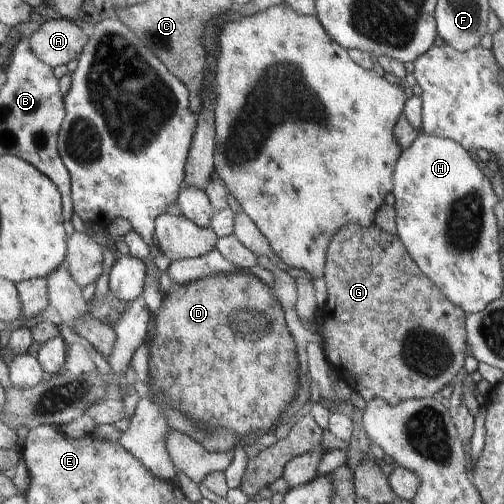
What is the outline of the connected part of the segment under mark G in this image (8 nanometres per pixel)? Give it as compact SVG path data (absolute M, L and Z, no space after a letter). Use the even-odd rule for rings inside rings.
M350 223L342 227L332 239L326 251L325 273L328 298L321 309L323 332L323 352L332 366L334 376L342 379L352 390L356 390L364 400L383 398L390 406L396 406L408 399L430 398L442 388L452 384L453 378L464 367L464 358L468 355L467 332L465 329L465 312L445 297L442 291L418 268L410 253L406 250L400 237L380 230L375 224L363 227Z

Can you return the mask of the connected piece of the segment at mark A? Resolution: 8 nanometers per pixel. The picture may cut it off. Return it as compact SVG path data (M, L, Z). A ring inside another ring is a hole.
M62 17L46 21L30 40L36 54L56 68L80 60L91 36L76 21Z

